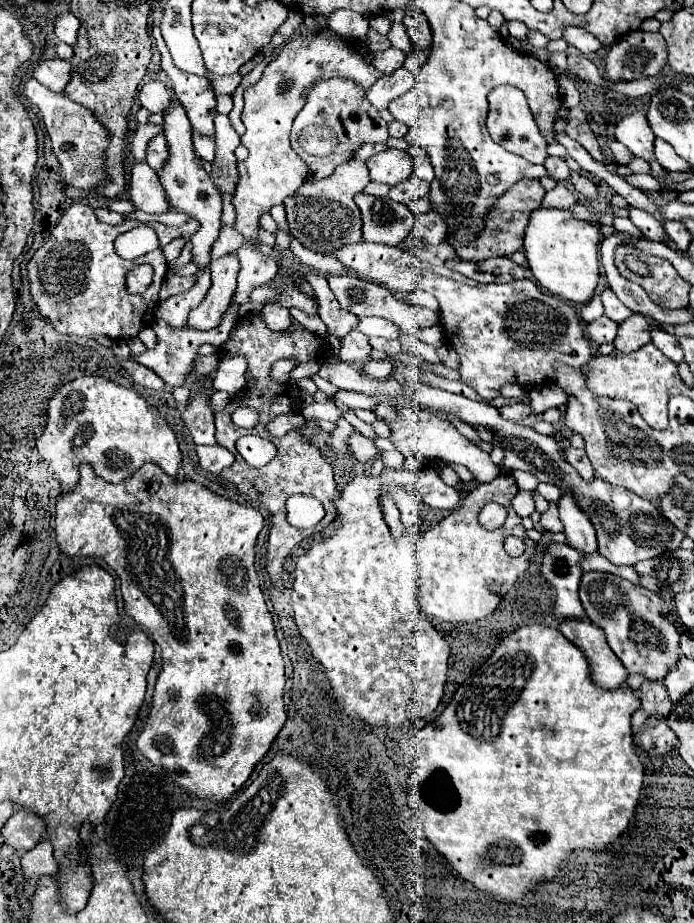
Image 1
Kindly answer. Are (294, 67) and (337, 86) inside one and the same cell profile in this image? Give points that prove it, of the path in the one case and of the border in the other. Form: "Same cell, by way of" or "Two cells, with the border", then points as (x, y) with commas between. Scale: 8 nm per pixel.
Two cells, with the border (301, 157), (292, 149), (290, 133), (296, 115), (306, 104), (308, 93), (320, 81), (332, 77), (353, 79), (360, 85)

